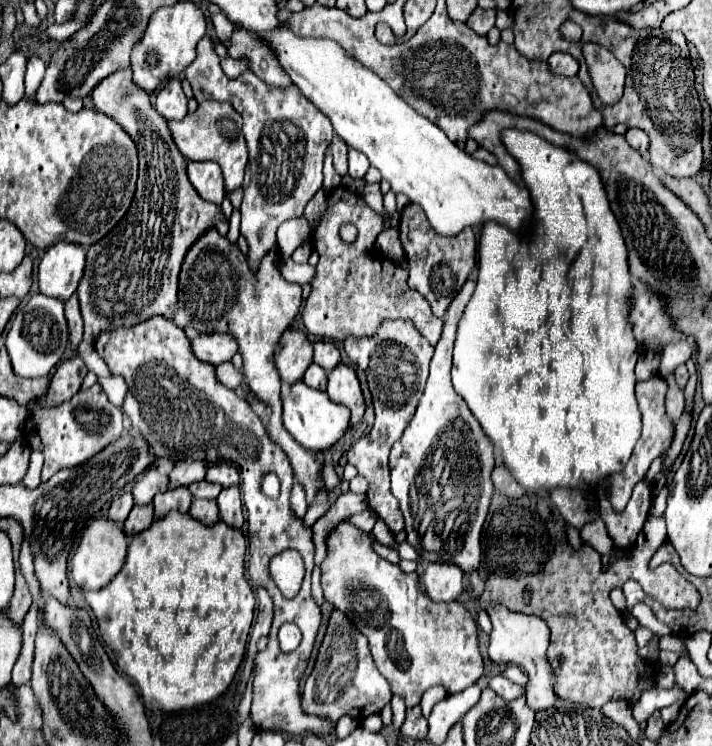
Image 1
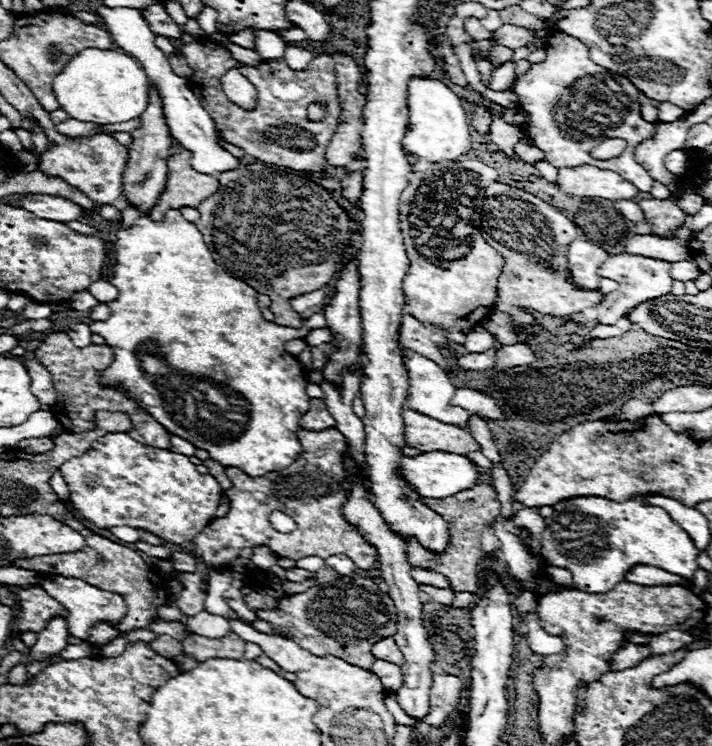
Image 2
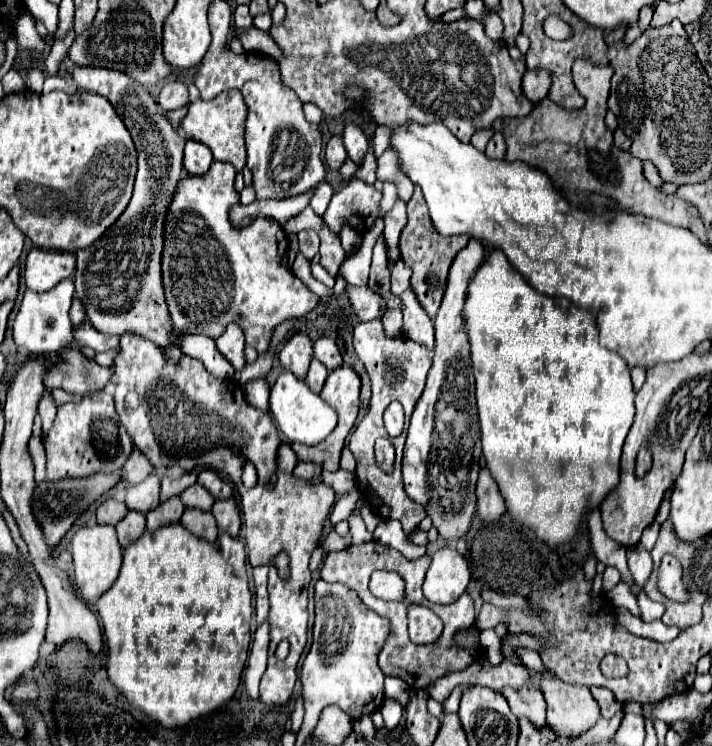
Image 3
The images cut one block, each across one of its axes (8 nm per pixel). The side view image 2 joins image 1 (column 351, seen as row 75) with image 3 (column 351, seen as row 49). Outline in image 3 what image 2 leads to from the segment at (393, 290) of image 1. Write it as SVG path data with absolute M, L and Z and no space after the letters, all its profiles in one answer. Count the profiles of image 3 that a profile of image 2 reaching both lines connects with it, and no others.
M352 178L346 188L332 196L322 218L334 232L340 232L344 222L350 222L356 232L368 232L380 214L380 200L382 192L358 178Z

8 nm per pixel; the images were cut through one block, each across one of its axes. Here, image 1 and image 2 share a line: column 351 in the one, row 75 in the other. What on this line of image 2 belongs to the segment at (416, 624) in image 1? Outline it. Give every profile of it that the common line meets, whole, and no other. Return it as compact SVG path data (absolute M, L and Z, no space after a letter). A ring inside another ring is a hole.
M554 32L552 38L546 42L546 60L532 64L532 68L514 80L512 84L512 92L518 96L518 110L522 110L526 114L526 122L524 122L524 132L530 138L530 142L534 146L538 146L546 160L556 166L556 168L578 168L584 164L596 166L596 168L606 168L606 170L614 170L620 176L626 176L626 180L630 180L636 188L640 188L640 192L650 192L654 180L652 176L636 162L634 158L634 150L640 142L650 140L656 132L656 124L654 122L646 122L640 116L640 102L638 102L638 90L634 88L634 84L630 84L626 78L594 64L588 58L588 48L578 40L578 38L570 38L568 34L560 34ZM606 138L624 138L628 142L628 148L622 152L622 156L614 158L614 160L594 160L590 156L590 150L600 144Z

